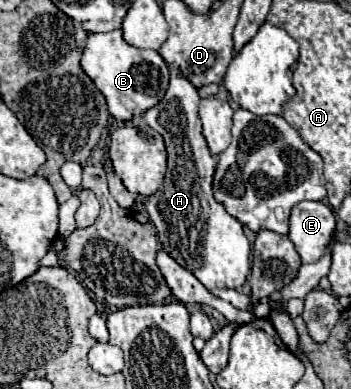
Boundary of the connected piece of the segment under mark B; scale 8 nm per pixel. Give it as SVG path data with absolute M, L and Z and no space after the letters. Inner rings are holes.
M121 30L107 34L89 34L85 52L81 56L81 68L107 98L109 114L121 122L127 122L133 116L157 106L169 86L169 68L165 60L161 60L161 54L155 50L139 50L135 46L129 46L123 40Z

